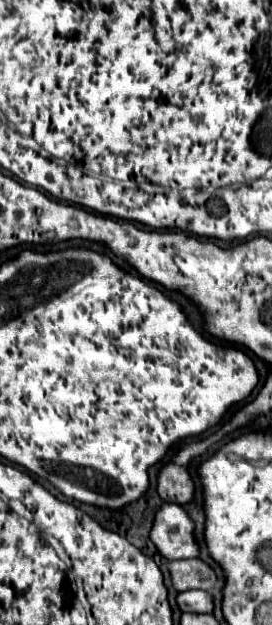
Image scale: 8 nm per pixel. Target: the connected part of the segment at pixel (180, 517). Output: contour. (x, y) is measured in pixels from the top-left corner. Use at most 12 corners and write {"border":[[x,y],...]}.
{"border":[[161,504],[149,538],[167,560],[199,556],[193,522]]}

